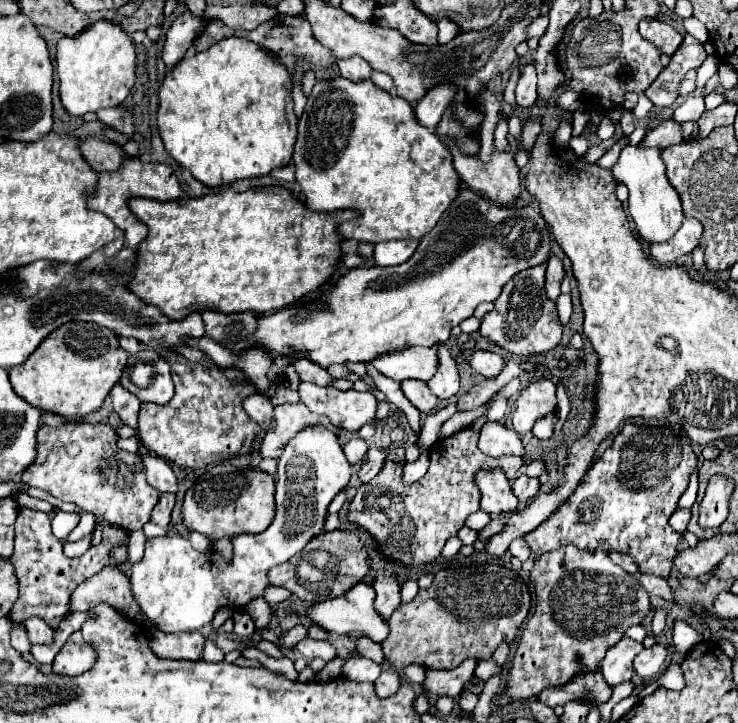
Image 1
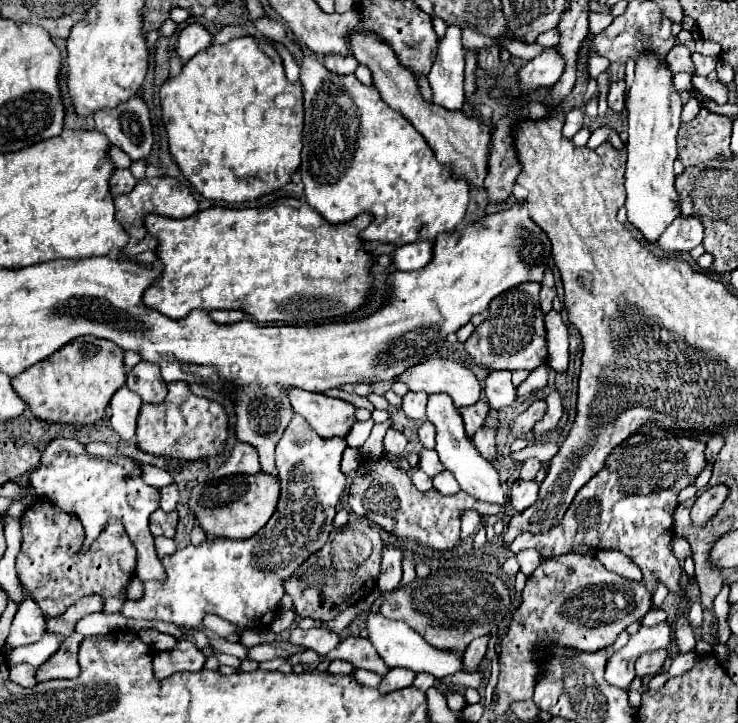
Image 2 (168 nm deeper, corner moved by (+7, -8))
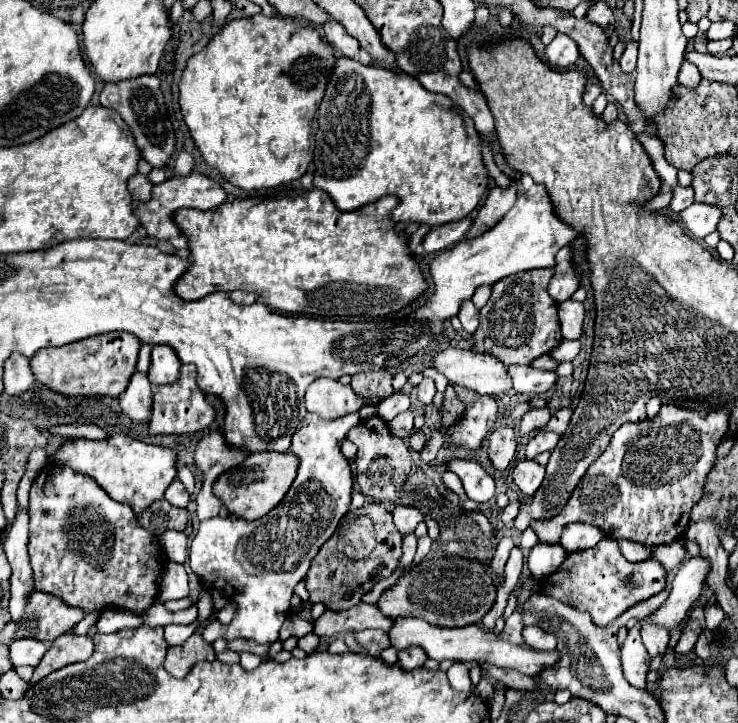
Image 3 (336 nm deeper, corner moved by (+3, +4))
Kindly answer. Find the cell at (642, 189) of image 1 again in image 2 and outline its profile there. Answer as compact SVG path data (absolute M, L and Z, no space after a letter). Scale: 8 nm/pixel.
M644 54L636 62L636 78L632 82L630 94L626 98L626 110L628 110L628 142L626 142L626 152L628 152L628 162L626 162L626 216L628 222L634 224L642 236L654 244L658 242L660 234L666 230L666 226L680 216L680 204L678 204L678 192L674 188L674 170L672 164L676 160L676 134L680 128L680 98L676 88L672 86L672 72L666 68L666 62Z

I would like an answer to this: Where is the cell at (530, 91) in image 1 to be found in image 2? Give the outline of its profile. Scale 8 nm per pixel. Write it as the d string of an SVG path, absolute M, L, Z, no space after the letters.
M550 48L518 70L518 84L526 84L526 86L532 84L534 88L530 90L536 92L538 88L554 85L560 78L562 70L564 70L564 60L554 48Z

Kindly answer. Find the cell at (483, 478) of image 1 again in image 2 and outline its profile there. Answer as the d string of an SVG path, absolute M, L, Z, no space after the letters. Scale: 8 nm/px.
M436 394L436 396L428 396L428 408L426 408L426 416L428 420L436 426L436 452L440 456L440 462L444 464L446 470L450 470L454 474L454 478L460 484L460 490L468 492L472 498L488 502L488 504L498 504L498 506L506 506L508 504L508 494L500 482L500 474L498 470L486 462L474 448L472 440L468 438L464 424L462 424L462 416L460 412L454 408L452 398L444 396L444 394Z

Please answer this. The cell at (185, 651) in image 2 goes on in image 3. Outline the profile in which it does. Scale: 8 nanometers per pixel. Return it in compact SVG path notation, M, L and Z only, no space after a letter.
M196 632L184 644L168 648L164 668L174 678L184 678L192 670L192 666L202 660L216 660L216 652L214 652L212 644L208 644L202 638L202 634Z

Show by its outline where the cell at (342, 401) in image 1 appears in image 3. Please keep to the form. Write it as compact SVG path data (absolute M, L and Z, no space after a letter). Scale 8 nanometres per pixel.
M332 378L314 380L306 390L308 412L314 412L324 420L336 420L362 406L364 402L352 392L352 386L344 386Z

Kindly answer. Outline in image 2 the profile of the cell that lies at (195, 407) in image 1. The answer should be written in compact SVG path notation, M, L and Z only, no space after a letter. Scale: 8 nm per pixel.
M170 382L168 396L164 402L142 404L140 408L136 442L142 452L194 462L218 456L218 446L224 444L226 438L228 438L228 414L224 406L216 400L196 396L184 382Z

